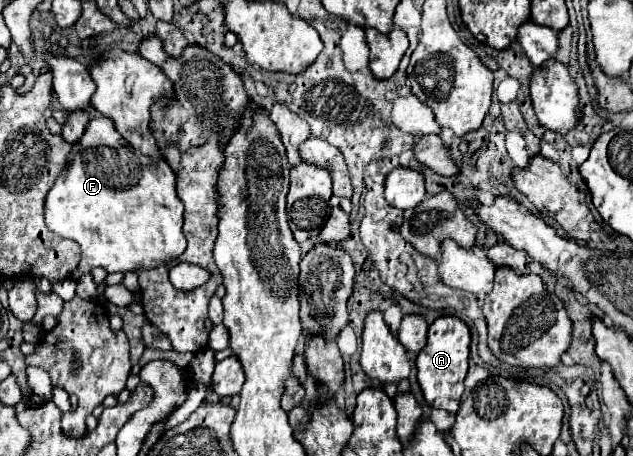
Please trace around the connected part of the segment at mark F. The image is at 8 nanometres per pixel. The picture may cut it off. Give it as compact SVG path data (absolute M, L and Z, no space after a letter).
M97 117L97 119L89 121L81 141L73 145L73 149L69 153L69 167L67 167L65 175L55 181L55 185L51 187L51 191L47 195L47 201L45 201L45 223L59 237L73 239L73 241L77 241L81 245L83 259L81 259L79 267L73 273L75 279L79 279L81 275L89 273L93 267L103 267L107 273L127 273L127 271L139 271L139 269L155 269L159 265L169 263L171 259L179 257L185 251L185 247L187 247L187 241L185 241L185 235L183 235L183 229L181 229L183 227L183 203L181 203L181 199L177 197L177 191L175 191L175 173L171 171L171 167L167 165L167 161L163 157L147 157L143 153L137 153L129 145L125 145L123 137L117 133L113 121L109 121L107 117Z

